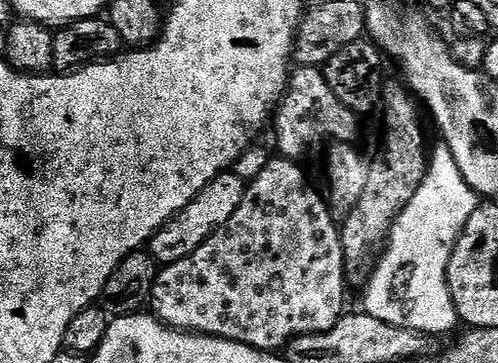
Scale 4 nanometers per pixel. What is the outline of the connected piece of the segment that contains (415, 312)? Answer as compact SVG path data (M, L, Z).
M446 146L432 148L428 169L408 205L394 222L392 233L376 271L366 286L368 293L364 296L363 311L367 315L378 318L378 322L386 322L390 326L405 328L411 332L422 332L426 336L443 337L443 332L451 330L458 324L454 298L448 285L448 267L454 246L458 242L460 232L466 226L470 214L482 203L481 197L462 178L462 170L458 170L458 162L454 162L454 154Z

